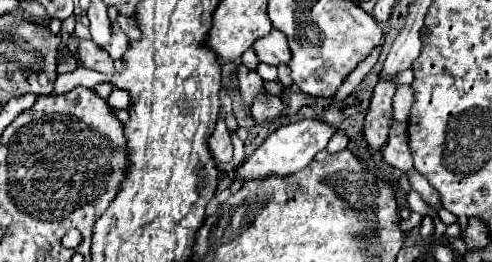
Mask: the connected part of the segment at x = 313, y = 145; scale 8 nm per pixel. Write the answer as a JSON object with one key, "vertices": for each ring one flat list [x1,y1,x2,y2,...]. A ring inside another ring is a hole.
{"vertices":[[300,120,288,126,280,126,250,156,246,156,240,166,236,166,234,180,250,182,250,180,264,180,268,176,280,176,280,178,292,176,294,172,300,172,302,168,306,168,314,160,314,156,326,148,334,132,336,130,332,126,320,120]]}

